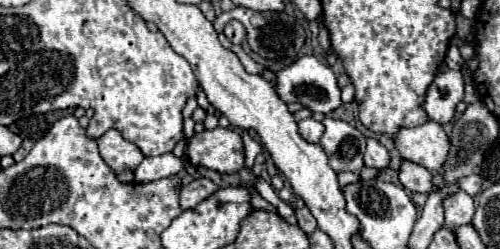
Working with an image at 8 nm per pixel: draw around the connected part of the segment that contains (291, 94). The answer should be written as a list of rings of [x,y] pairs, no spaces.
[[[304,55],[300,59],[296,59],[292,65],[288,65],[286,69],[276,73],[278,77],[278,85],[276,91],[282,97],[284,103],[302,103],[304,107],[308,107],[310,111],[320,111],[324,115],[328,115],[330,111],[338,109],[342,105],[340,101],[340,89],[336,85],[336,75],[332,73],[332,69],[324,63],[320,63],[314,55]]]

